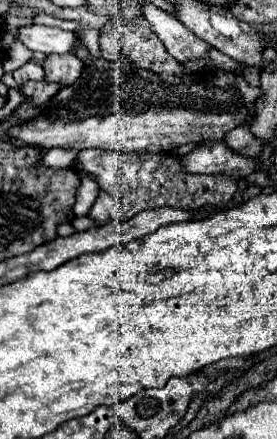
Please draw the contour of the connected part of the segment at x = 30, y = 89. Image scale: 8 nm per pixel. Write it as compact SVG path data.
M27 82L21 92L25 94L25 98L29 98L29 102L33 106L41 106L45 104L51 96L55 96L59 92L59 84L51 84L51 82Z

